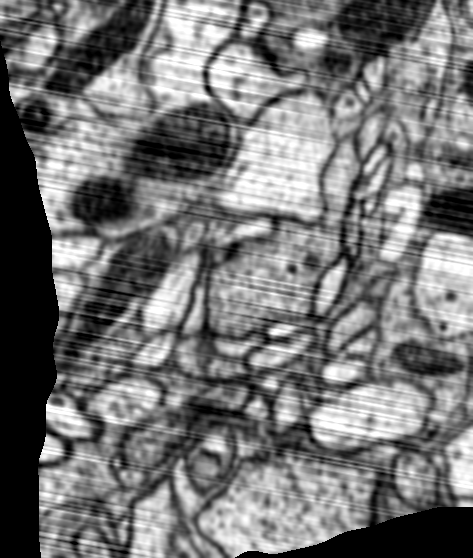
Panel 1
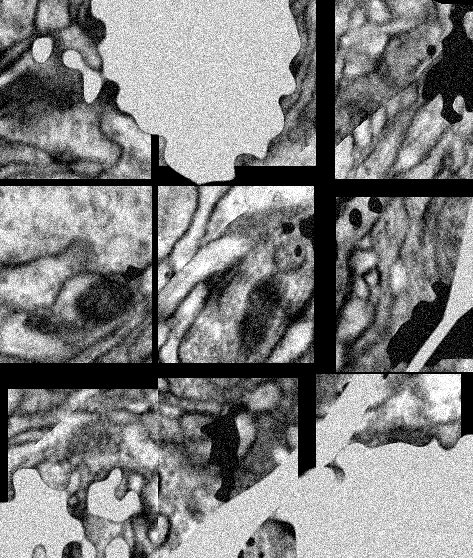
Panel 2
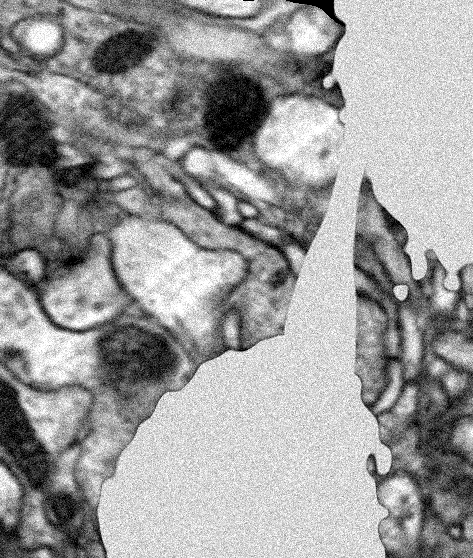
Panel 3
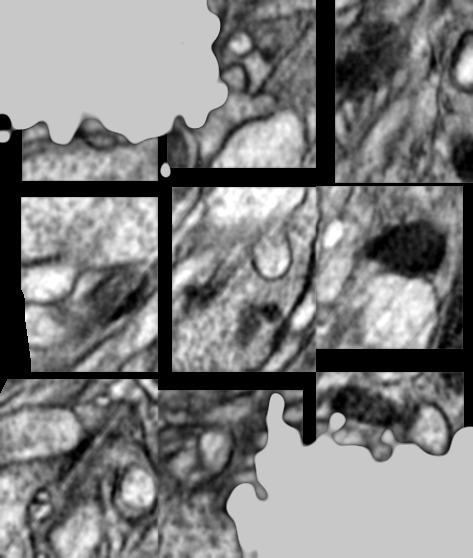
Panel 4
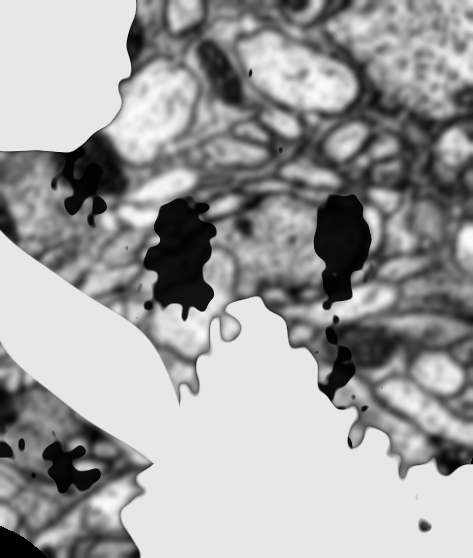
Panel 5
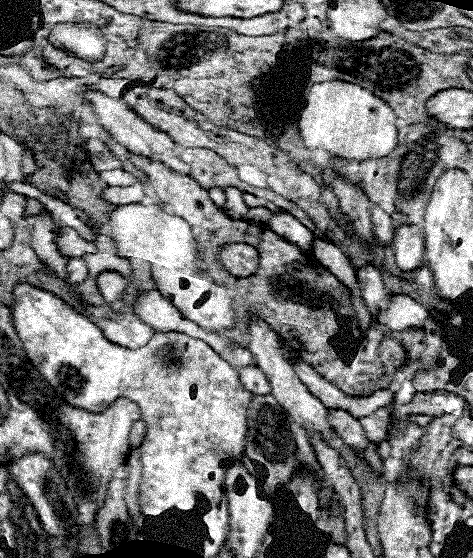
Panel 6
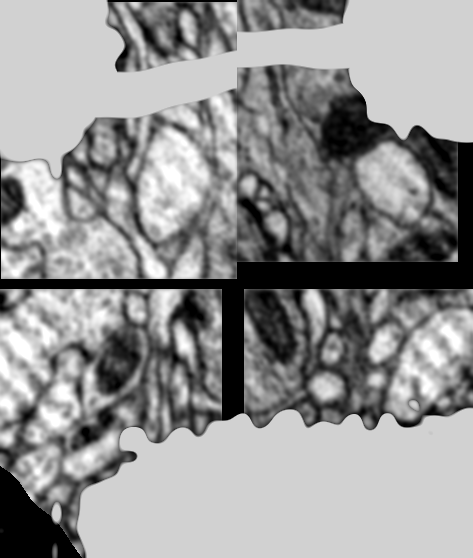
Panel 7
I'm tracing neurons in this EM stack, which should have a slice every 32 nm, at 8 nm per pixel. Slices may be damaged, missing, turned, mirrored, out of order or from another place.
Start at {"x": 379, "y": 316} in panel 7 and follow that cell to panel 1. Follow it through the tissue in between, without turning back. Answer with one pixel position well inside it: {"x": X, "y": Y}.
{"x": 362, "y": 346}

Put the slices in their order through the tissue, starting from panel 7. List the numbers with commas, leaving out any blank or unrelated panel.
7, 2, 6, 4, 5, 3, 1

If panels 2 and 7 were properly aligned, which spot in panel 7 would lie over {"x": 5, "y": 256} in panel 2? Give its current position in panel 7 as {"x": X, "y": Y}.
{"x": 16, "y": 417}

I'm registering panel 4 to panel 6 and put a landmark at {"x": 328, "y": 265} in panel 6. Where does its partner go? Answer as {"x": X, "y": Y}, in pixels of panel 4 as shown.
{"x": 280, "y": 347}

